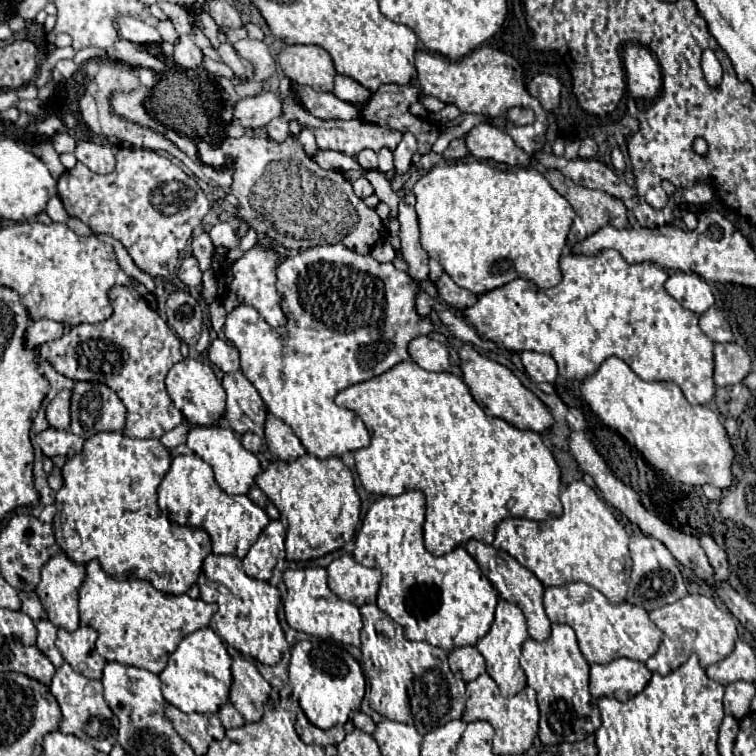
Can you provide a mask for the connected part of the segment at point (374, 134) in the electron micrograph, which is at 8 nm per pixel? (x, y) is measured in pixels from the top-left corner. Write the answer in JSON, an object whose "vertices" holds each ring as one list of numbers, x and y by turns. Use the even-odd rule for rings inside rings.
{"vertices":[[286,79,286,87,280,89,280,99,282,99,282,117,290,123,290,121,298,121,302,127,310,129,316,137,316,145,318,149,332,149,332,151,340,151,340,153,346,153,346,155,358,155,362,149,372,149,372,151,380,151,382,147,388,147,388,149,396,149,396,145,400,143,402,139,402,133,394,129,388,129,388,127,380,127,380,125,374,125,374,123,366,123,366,121,360,121,360,119,352,119,352,121,324,121,324,119,318,119,314,115,310,115,308,111,304,111,298,103,294,103,290,99,290,79]]}

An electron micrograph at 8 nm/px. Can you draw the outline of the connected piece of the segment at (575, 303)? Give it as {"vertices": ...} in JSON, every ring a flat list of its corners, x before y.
{"vertices":[[606,249,606,251,600,251,598,255,564,255,560,259,560,267,562,267,562,281,556,285,556,287,550,287,550,289,540,289,536,287,534,283,530,283,528,279,514,279,502,287,496,287,488,293,482,293,482,295,476,295,476,303,472,307,466,307,462,311,464,319,470,321,478,333,478,337,486,339,486,341,494,341,500,349,508,349,508,351,538,351,538,353,548,353,554,357,556,365,558,365,558,375,564,377,564,379,570,379,570,381,582,381,584,377,592,375,608,357,618,357,622,359,624,363,630,365,630,369,644,381,672,381,676,383,684,397,692,403,692,405,706,405,714,393,716,393,716,383,712,379,712,371,714,371,714,357,712,357,712,347,714,343,700,331,698,327,698,315,692,313,692,311,686,311,674,297,670,297,664,289,664,281,668,279,668,271,662,269,660,265,656,263,634,263,634,265,628,265,626,259,622,259,622,255,614,249]]}

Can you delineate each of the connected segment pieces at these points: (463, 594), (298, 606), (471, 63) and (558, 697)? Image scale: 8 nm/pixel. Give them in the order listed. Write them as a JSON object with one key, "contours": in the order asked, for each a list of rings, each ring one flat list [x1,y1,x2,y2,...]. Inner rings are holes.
{"contours":[[[406,491,398,497,380,497,378,501,374,501,356,535,354,559,364,567,374,567,382,573,378,607,404,627,404,635,410,641,426,641,448,653,456,647,476,645,476,641,488,633,494,621,498,591,486,579,486,575,482,577,480,567,464,547,458,547,456,551,442,557,434,557,426,551,422,535,424,511,426,511,426,497,422,491]],[[308,567,308,569,294,569,294,571,288,569,284,573,284,583,288,587,284,611,286,611,286,621,292,629,322,639,334,639,344,645,360,647,360,629,362,629,360,611,356,605,338,599,338,595,330,591,326,569,322,567]],[[478,47,470,55,448,61,442,55,434,55,430,51,418,51,416,53,416,81,422,85,424,95,438,97,444,103,456,105,462,113,478,113,478,115,504,115,510,107,526,107,532,109,536,115,536,121,526,127,514,127,510,125,510,135,516,141,518,147,522,147,528,155,534,155,538,149,544,147,544,133,546,133,546,111,534,99,524,85,524,73,518,71,518,61,498,49,492,47]],[[554,623,552,635,546,641,528,639,522,647,520,667,528,677,528,685,534,687,538,695,540,707,538,737,544,745,582,741,600,727,600,711,596,707,596,699,588,691,590,665,578,649,576,633,572,627]]]}

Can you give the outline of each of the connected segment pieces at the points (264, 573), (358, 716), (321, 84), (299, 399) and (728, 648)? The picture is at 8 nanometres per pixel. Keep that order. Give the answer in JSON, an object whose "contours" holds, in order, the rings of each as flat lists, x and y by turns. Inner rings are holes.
{"contours":[[[270,521,268,527,260,533,258,541,250,547,248,555,242,560,242,569,248,577,268,581,272,577,272,569,278,561,278,553,284,547,286,529,280,521]],[[356,711,354,715,352,715,352,723,354,723,354,727,356,729,360,729,360,731,366,731,366,733,374,733,374,729,376,729,376,723,368,717,368,715,364,715,362,711]],[[288,45,278,55,282,71,298,85,332,91,336,69,328,51,318,45]],[[320,245,298,255,290,255,282,261,276,273,276,287,282,295,284,311,290,317,284,327,270,327,264,317,248,305,240,305,226,315,224,333,226,339,240,351,242,373,258,389,268,411,292,427,310,455,328,459,368,447,370,435,362,419,354,411,334,405,334,397,338,391,378,377,396,363,410,359,408,343,418,335,428,335,436,329,432,319,420,319,416,313,416,283,406,271,398,271,392,263,378,263,370,255,358,255,344,245]],[[688,594,676,603,654,609,650,613,650,619,664,633,658,653,646,661,646,667,658,675,668,675,670,671,686,663,692,651,700,657,700,665,706,669,708,665,726,659,734,651,734,643,738,641,734,615,728,609,718,607,710,595]]]}

